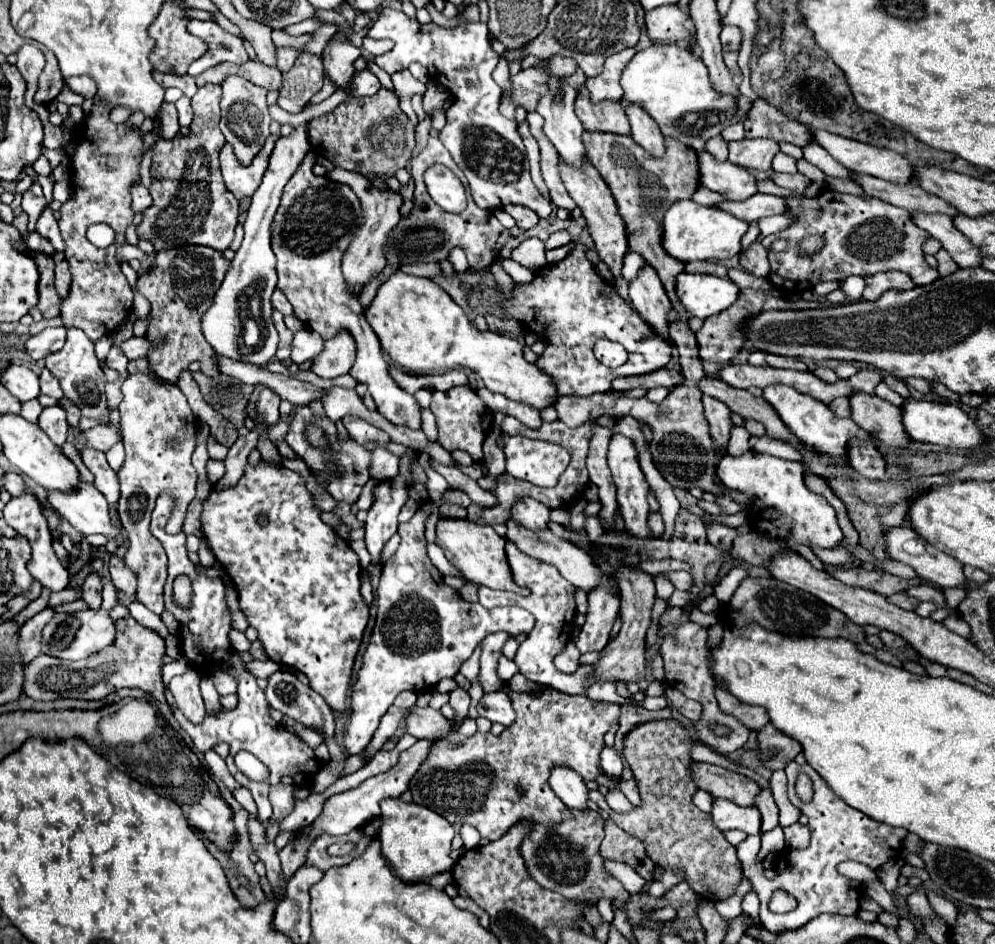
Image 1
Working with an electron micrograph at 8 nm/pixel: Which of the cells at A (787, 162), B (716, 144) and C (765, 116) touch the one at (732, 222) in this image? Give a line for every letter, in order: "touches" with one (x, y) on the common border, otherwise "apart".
A: apart
B: apart
C: apart

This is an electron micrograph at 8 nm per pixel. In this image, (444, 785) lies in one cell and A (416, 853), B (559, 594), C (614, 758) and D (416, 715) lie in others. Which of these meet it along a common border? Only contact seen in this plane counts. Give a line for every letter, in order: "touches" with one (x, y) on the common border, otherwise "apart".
A: touches (435, 813)
B: touches (579, 693)
C: touches (599, 758)
D: touches (444, 736)

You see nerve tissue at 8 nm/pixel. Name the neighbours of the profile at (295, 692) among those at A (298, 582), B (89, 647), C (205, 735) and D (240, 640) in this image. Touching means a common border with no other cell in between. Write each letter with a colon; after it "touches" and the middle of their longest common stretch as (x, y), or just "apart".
A: touches (322, 697)
B: apart
C: touches (265, 698)
D: apart

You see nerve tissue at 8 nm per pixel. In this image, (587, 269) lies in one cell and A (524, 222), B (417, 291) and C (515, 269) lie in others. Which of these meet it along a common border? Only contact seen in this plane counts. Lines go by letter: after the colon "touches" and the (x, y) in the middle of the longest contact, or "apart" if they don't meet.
A: apart
B: touches (549, 375)
C: touches (527, 282)

